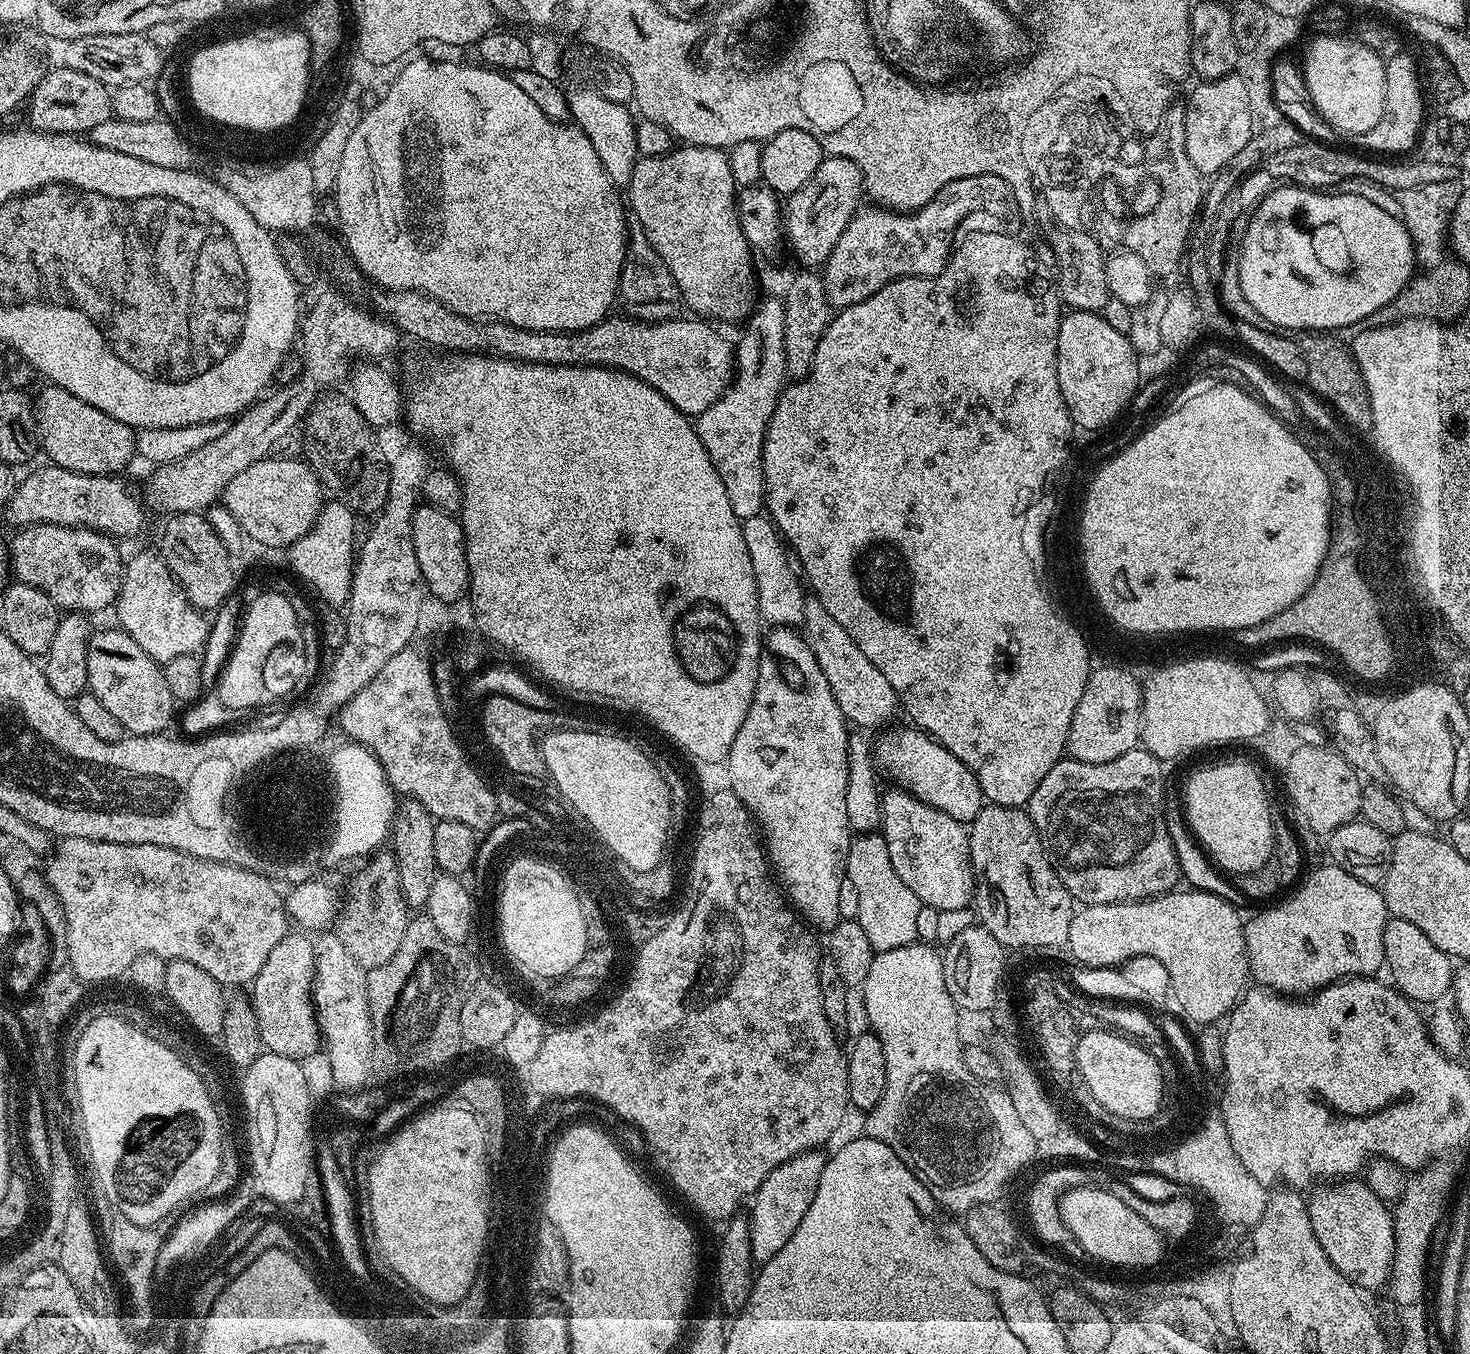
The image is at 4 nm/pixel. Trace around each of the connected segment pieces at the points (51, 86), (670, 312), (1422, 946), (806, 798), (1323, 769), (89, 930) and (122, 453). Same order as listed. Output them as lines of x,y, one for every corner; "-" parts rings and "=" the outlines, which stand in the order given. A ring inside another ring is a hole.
59,66
45,71
44,77
32,91
26,101
28,120
38,132
55,132
61,136
86,134
94,130
102,122
113,119
113,93
107,84
98,82
98,78
90,78
90,74
82,74
67,66
=
638,226
628,233
618,296
622,304
624,300
625,306
628,307
627,315
641,322
671,320
679,313
676,311
681,311
682,308
678,282
674,282
666,262
662,260
658,250
654,250
650,238
646,238
646,234
=
1389,919
1384,928
1384,962
1386,972
1392,975
1391,983
1396,991
1417,1005
1435,1005
1440,1002
1435,1000
1449,995
1454,975
1453,957
1438,950
1438,946
1434,946
1434,942
1430,942
1430,938
1426,938
1426,934
1422,934
1422,930
1418,930
1418,926
1411,922
=
776,626
771,631
772,633
769,636
767,633
766,636
766,651
760,657
758,682
754,686
754,698
750,702
750,710
746,714
746,718
742,722
742,726
728,751
726,780
734,790
734,794
738,794
741,802
748,807
753,820
756,821
762,833
766,855
771,867
774,869
775,875
778,877
779,883
782,885
783,891
786,893
793,909
817,933
827,934
832,932
834,926
838,926
840,921
840,915
838,914
838,890
842,890
842,882
846,879
848,851
854,839
854,833
849,828
848,819
846,818
846,782
848,781
848,738
850,728
846,723
842,710
839,709
838,702
835,701
834,694
831,693
830,685
826,682
826,677
822,674
821,667
818,666
814,650
811,649
805,637
792,626
=
1331,747
1300,748
1296,753
1293,751
1282,770
1288,804
1292,807
1291,819
1297,829
1305,828
1320,838
1327,838
1334,830
1338,830
1338,826
1346,826
1360,816
1362,789
1357,788
1352,772
1341,763
1338,752
=
86,838
61,839
48,858
48,868
46,867
48,881
54,894
58,894
58,898
66,910
66,921
71,921
71,953
76,968
79,968
84,977
96,978
100,982
106,982
106,979
114,976
123,977
128,971
130,962
134,962
134,958
138,958
142,954
154,954
164,957
165,961
194,962
194,966
202,966
202,970
206,970
206,974
210,974
210,978
214,978
222,986
229,986
228,984
248,986
256,979
258,970
262,970
262,966
266,966
266,958
270,958
270,950
274,950
274,946
278,946
278,942
282,942
282,938
290,931
290,917
285,909
285,900
281,889
262,874
251,872
245,868
235,868
233,864
210,862
166,846
115,844
114,842
87,840
=
49,383
34,396
38,444
51,463
87,476
110,476
123,473
123,468
137,455
136,432
126,422
110,418
102,410
74,398
70,390

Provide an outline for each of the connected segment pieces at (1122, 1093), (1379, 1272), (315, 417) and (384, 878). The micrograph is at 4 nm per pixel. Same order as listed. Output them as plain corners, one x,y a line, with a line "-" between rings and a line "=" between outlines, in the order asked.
1095,1031
1086,1033
1077,1043
1077,1069
1090,1094
1105,1107
1110,1114
1124,1112
1126,1116
1148,1116
1160,1100
1161,1061
1155,1060
1135,1040
1120,1041
1114,1033
=
1344,1178
1317,1188
1320,1189
1307,1201
1310,1225
1330,1262
1365,1293
1376,1292
1383,1284
1385,1287
1392,1279
1392,1263
1396,1257
1396,1226
1389,1205
1360,1178
=
332,390
327,394
321,395
320,399
313,404
311,410
309,410
307,416
304,417
302,421
302,432
304,428
304,453
303,457
305,461
311,466
313,472
317,477
319,477
321,485
330,493
335,499
339,500
341,504
346,505
352,512
359,515
370,514
370,516
379,513
386,505
388,501
389,494
389,470
388,470
388,456
384,454
381,446
376,442
376,436
378,436
377,429
371,428
366,422
366,418
362,418
362,414
351,402
351,399
347,395
339,396
339,391
=
384,850
372,861
369,859
352,881
334,921
334,932
339,936
342,946
354,954
354,962
358,962
365,970
371,970
394,958
398,946
402,946
409,919
410,909
402,894
396,855

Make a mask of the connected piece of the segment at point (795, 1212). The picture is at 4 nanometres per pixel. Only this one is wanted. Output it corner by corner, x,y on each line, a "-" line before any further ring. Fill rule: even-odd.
820,1150
800,1152
794,1158
782,1162
769,1176
764,1179
762,1186
751,1197
752,1212
750,1211
750,1250
752,1259
763,1262
774,1258
794,1230
798,1230
798,1222
806,1218
806,1210
810,1210
810,1202
814,1202
814,1194
818,1190
818,1182
822,1178
822,1170
826,1159

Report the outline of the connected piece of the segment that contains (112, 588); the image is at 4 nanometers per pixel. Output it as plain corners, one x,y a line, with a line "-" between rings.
30,524
19,529
20,532
10,540
10,568
15,579
42,590
54,601
57,609
69,613
91,614
103,608
111,609
120,594
120,584
124,580
125,561
120,561
117,541
92,528
67,528
57,524

